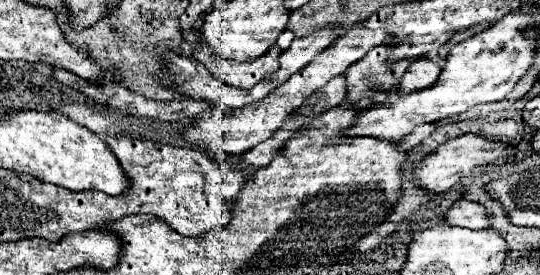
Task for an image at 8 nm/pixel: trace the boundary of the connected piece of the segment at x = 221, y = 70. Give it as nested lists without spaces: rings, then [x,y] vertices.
[[[200,42],[192,56],[198,62],[202,62],[208,68],[208,72],[214,74],[218,80],[222,80],[224,84],[250,90],[262,78],[266,78],[268,74],[272,74],[272,72],[278,70],[278,56],[280,56],[280,52],[282,52],[280,46],[272,46],[260,60],[252,60],[252,62],[240,64],[240,62],[222,60],[220,56],[206,52],[204,44]]]

